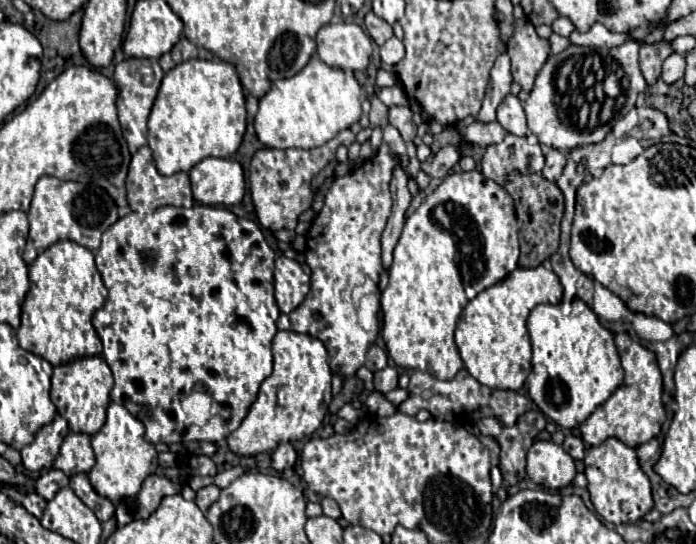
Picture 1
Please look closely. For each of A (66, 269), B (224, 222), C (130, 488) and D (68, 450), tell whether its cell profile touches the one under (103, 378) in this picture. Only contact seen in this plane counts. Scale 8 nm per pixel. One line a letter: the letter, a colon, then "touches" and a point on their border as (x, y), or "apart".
A: touches (77, 357)
B: touches (112, 375)
C: touches (105, 420)
D: touches (81, 432)

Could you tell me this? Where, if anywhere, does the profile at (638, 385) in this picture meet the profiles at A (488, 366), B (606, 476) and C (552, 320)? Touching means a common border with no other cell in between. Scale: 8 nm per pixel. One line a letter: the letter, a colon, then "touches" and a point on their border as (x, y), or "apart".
A: apart
B: touches (612, 437)
C: touches (616, 388)

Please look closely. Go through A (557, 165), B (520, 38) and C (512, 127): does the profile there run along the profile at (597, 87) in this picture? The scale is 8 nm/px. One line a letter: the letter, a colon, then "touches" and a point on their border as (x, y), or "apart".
A: touches (559, 149)
B: touches (538, 72)
C: touches (526, 118)

